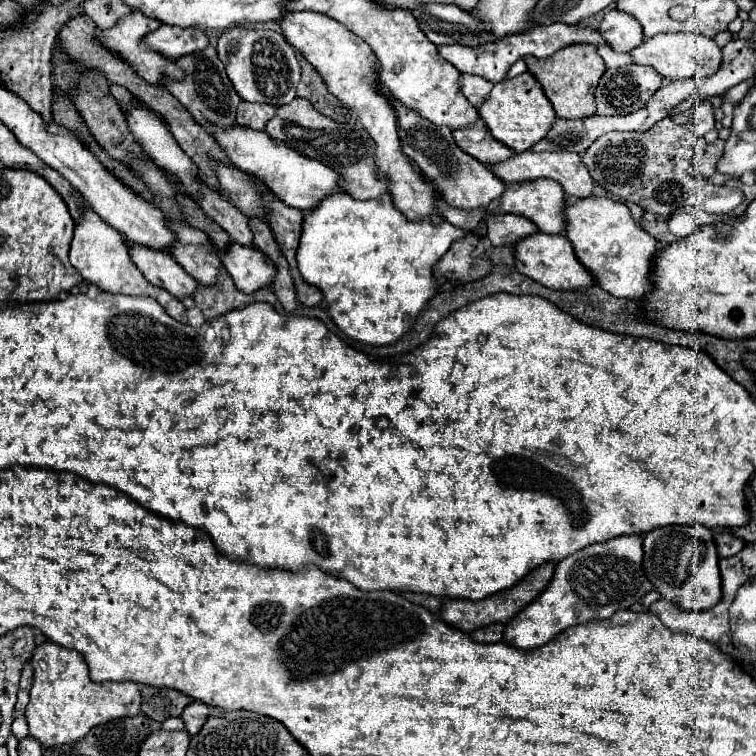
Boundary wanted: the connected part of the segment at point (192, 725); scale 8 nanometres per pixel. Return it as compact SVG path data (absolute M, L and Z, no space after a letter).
M191 702L185 710L183 710L183 722L185 722L185 730L189 732L189 736L195 736L201 726L207 722L209 718L209 706L203 702Z

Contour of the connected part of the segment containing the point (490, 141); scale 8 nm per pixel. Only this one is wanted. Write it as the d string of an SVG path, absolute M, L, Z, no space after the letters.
M481 118L475 124L469 124L461 130L453 130L453 140L461 150L465 150L483 164L497 164L513 156L513 150L509 150L505 144L497 142L489 134Z

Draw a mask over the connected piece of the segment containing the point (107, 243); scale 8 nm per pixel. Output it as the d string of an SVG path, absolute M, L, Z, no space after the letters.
M85 208L85 214L81 216L81 222L75 226L75 236L71 242L71 252L69 252L71 264L79 270L79 274L95 284L99 290L103 292L113 292L113 294L131 294L131 296L151 296L155 298L165 312L171 314L171 318L175 318L177 322L187 322L185 316L185 306L171 296L167 290L161 290L157 286L151 286L143 274L137 270L137 266L131 262L127 246L125 246L125 238L111 228L107 222L103 222L93 210Z

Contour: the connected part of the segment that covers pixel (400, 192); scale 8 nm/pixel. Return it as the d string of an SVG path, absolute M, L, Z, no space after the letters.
M289 12L289 18L281 18L279 22L281 32L285 40L305 56L305 60L321 74L325 84L329 86L329 92L353 114L361 120L361 126L367 130L367 134L373 138L377 150L377 172L381 172L381 178L385 178L389 186L389 196L393 198L393 206L401 210L409 220L419 218L431 218L433 222L443 222L443 218L435 210L435 194L433 186L429 186L421 172L415 168L415 164L403 154L399 136L397 136L397 122L395 122L395 110L391 106L391 100L385 102L383 94L375 88L375 82L379 84L377 76L377 64L375 56L365 46L361 38L357 38L353 32L345 30L339 22L335 22L329 16L323 14L311 14L311 12Z

